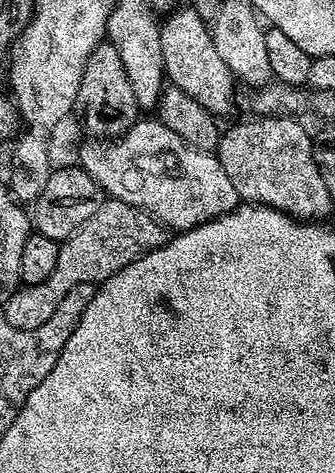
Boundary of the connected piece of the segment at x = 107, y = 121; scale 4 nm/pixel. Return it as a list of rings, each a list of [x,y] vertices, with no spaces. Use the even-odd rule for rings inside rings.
[[[104,42],[89,54],[89,62],[85,62],[85,70],[81,74],[81,86],[77,86],[73,112],[76,117],[79,115],[86,135],[91,138],[124,136],[140,119],[141,110],[137,106],[137,98],[133,98],[133,89],[129,87],[129,77],[125,74],[121,54],[117,54],[117,46]]]

